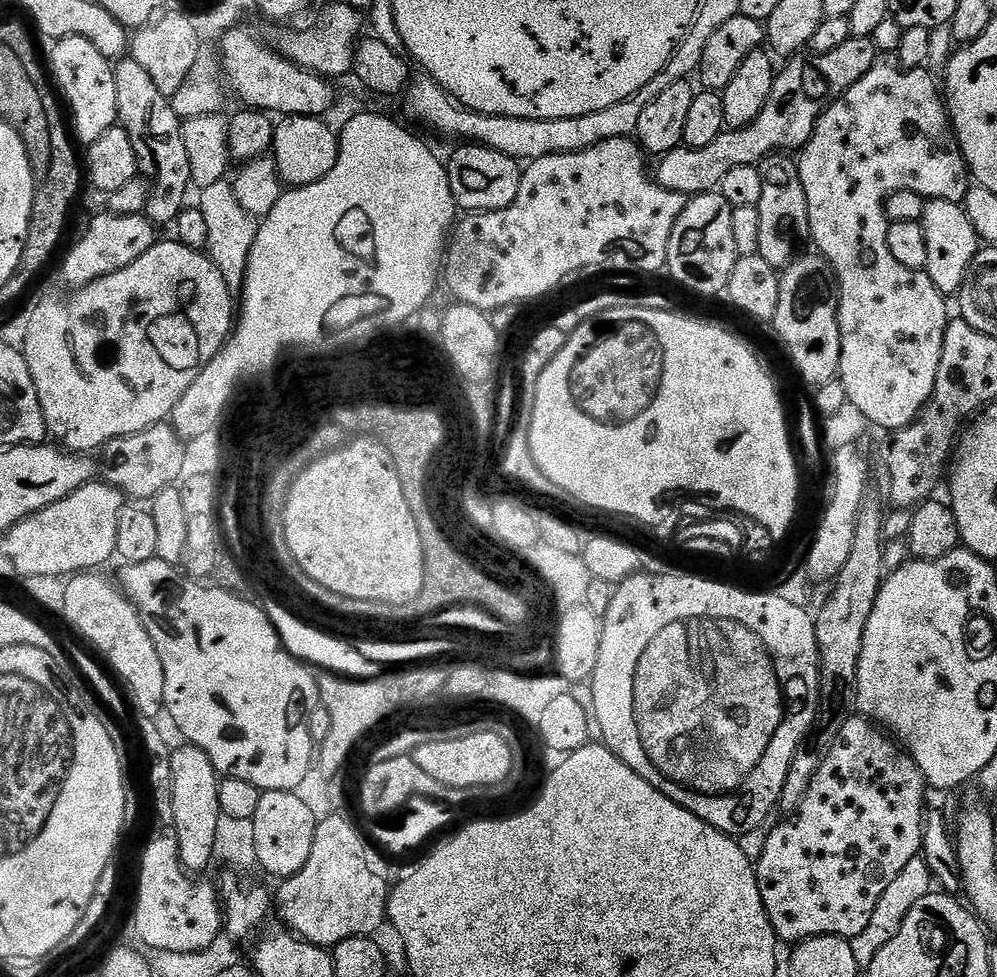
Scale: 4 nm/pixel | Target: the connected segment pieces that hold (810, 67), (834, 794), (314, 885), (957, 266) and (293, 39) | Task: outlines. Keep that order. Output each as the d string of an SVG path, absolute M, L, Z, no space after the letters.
M853 36L852 39L842 42L842 46L838 46L838 50L830 50L830 54L801 54L791 57L785 63L788 65L777 71L776 81L770 90L770 98L766 102L766 106L762 106L762 114L758 114L758 118L754 118L754 122L750 122L750 126L725 130L721 136L714 138L714 142L710 142L710 146L701 148L681 146L673 152L659 157L657 164L660 165L654 168L656 183L661 184L666 190L680 192L685 198L691 198L700 195L701 192L717 191L722 178L726 178L726 174L730 174L730 170L734 170L737 166L759 165L760 161L773 154L795 153L808 143L821 114L838 97L846 94L846 90L850 90L850 86L854 86L854 82L863 78L866 70L870 70L870 66L874 66L877 59L878 51L872 40L863 36Z
M859 714L853 715L844 723L838 738L829 748L828 756L822 762L818 774L814 776L814 782L810 782L810 790L806 790L806 798L798 806L798 810L785 819L788 820L785 824L778 825L776 829L773 827L769 831L766 850L762 850L762 858L755 861L758 890L762 894L766 914L776 931L777 941L784 943L785 940L788 946L795 946L815 936L851 938L862 933L862 930L869 925L874 908L878 906L878 900L882 897L883 891L889 889L890 882L901 874L911 859L921 855L924 846L924 817L926 815L924 792L926 793L926 785L922 770L918 770L914 758L908 755L895 739L889 738L873 721Z
M328 814L316 826L314 846L310 846L310 858L306 858L306 866L298 870L298 874L287 877L280 889L274 892L274 908L280 911L280 920L285 929L291 930L301 940L309 940L319 948L331 950L346 938L355 936L373 937L379 928L386 923L388 899L384 897L384 884L377 876L368 871L364 850L356 833L343 821L342 814Z
M928 200L924 206L920 224L926 230L928 277L945 297L955 297L964 285L964 279L974 262L976 253L981 251L980 235L974 230L974 225L970 222L963 203L955 200Z
M340 2L333 8L324 8L313 28L304 28L301 32L284 32L277 40L275 47L281 56L294 62L308 72L317 72L325 78L337 78L353 71L356 62L356 46L362 39L360 32L361 13L350 7L346 2Z

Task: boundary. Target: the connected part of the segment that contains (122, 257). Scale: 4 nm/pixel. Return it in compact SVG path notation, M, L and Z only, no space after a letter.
M107 210L101 212L101 216L96 216L89 222L84 237L69 250L68 257L64 260L64 280L68 284L72 284L73 289L85 288L87 284L102 278L106 274L114 274L126 266L130 266L130 262L142 258L142 254L146 254L146 250L150 250L158 242L158 235L156 236L156 232L158 232L157 225L153 224L147 216L143 214L138 216L115 216L114 213Z

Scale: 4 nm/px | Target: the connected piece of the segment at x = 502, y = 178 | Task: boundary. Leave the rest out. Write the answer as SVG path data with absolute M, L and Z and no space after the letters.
M465 143L452 157L447 157L446 167L450 178L450 190L454 194L457 209L465 213L502 210L518 198L521 165L498 150L490 150L482 144Z

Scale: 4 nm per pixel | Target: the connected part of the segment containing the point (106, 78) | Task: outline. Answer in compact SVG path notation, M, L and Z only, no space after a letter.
M81 36L62 38L53 48L52 58L48 60L50 72L67 109L68 106L70 108L68 112L73 135L81 145L93 144L117 123L115 67L92 42Z

